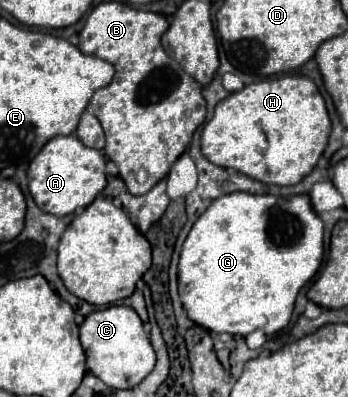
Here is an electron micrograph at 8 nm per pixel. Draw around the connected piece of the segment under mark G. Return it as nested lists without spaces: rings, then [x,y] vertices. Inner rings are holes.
[[[247,192],[225,194],[213,200],[199,216],[183,244],[179,260],[179,296],[187,316],[207,330],[241,336],[263,330],[271,336],[289,324],[299,290],[315,277],[324,257],[324,223],[313,210],[309,194],[289,198]]]

